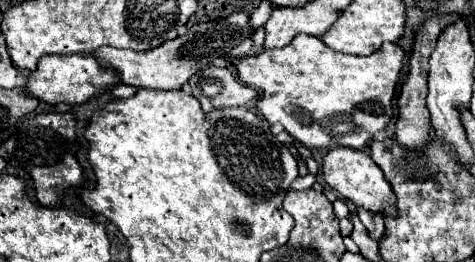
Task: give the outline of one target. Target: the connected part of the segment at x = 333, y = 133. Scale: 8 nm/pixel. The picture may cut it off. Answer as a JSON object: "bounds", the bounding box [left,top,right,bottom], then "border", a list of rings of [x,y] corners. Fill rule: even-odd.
{"bounds":[236,35,404,149],"border":[[[296,35],[290,45],[282,49],[262,51],[260,55],[242,57],[236,67],[240,81],[260,91],[260,101],[256,107],[270,125],[284,125],[284,129],[306,147],[364,149],[366,141],[370,141],[374,133],[384,131],[394,115],[392,99],[400,71],[404,67],[404,57],[404,49],[396,43],[384,43],[380,51],[368,57],[352,57],[332,51],[326,43],[322,43],[320,37]]]}

